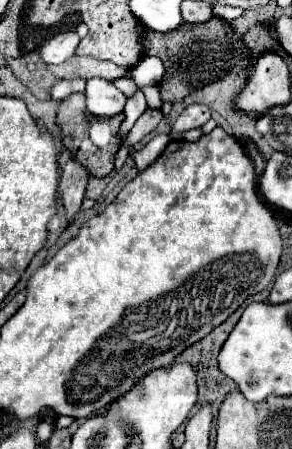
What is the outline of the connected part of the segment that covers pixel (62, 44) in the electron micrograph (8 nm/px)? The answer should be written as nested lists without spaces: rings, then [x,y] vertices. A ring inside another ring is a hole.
[[[67,31],[67,33],[59,33],[59,35],[53,35],[47,41],[43,41],[41,47],[37,49],[37,53],[45,63],[59,65],[59,63],[67,61],[71,55],[75,55],[77,45],[79,45],[79,35],[75,31]]]

